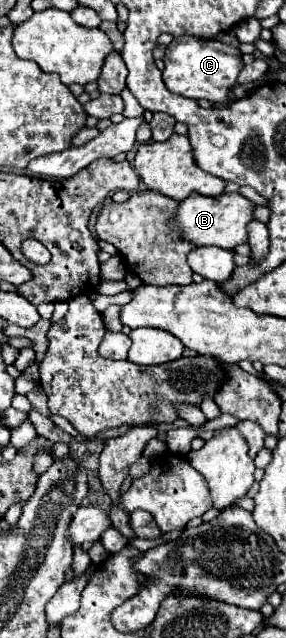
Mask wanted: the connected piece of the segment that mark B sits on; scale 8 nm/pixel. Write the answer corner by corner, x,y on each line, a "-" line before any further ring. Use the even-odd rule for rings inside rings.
198,193
188,195
180,201
170,225
174,231
180,231
180,237
192,241
194,245
216,245
222,249
234,249
240,243
246,243
246,225
254,219
252,203
240,193
222,193
220,197
204,197

